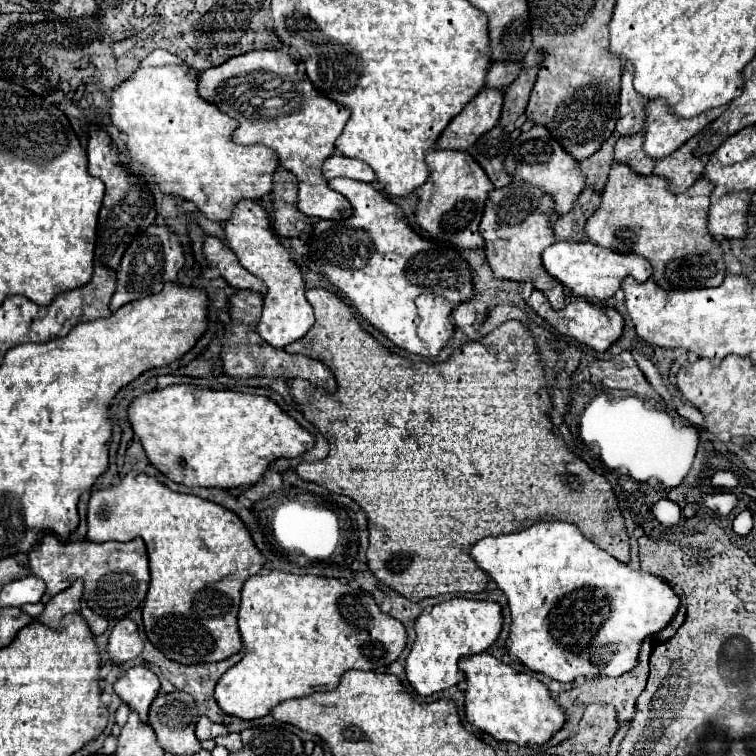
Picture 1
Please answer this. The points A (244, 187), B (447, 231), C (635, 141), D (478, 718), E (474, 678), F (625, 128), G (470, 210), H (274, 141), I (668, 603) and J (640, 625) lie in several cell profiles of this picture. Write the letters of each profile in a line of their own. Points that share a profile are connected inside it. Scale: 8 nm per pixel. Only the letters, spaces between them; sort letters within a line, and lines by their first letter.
A
B G
C
D E
F
H
I J

